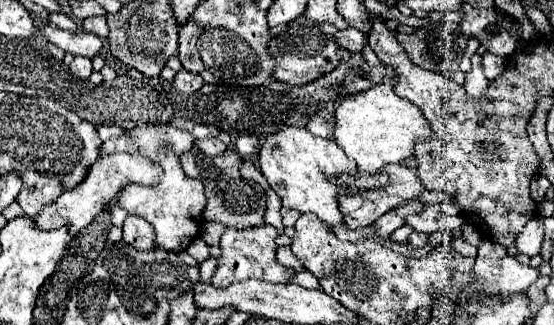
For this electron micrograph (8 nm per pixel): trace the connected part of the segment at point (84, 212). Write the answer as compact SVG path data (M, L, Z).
M112 153L98 157L92 167L88 169L88 175L82 183L78 183L74 189L62 193L52 205L48 205L40 215L34 217L34 223L42 229L56 229L68 225L70 235L76 235L80 229L92 223L92 219L104 209L106 203L110 203L124 187L138 183L138 185L158 185L162 181L162 167L158 161L142 155L132 155L132 153Z

